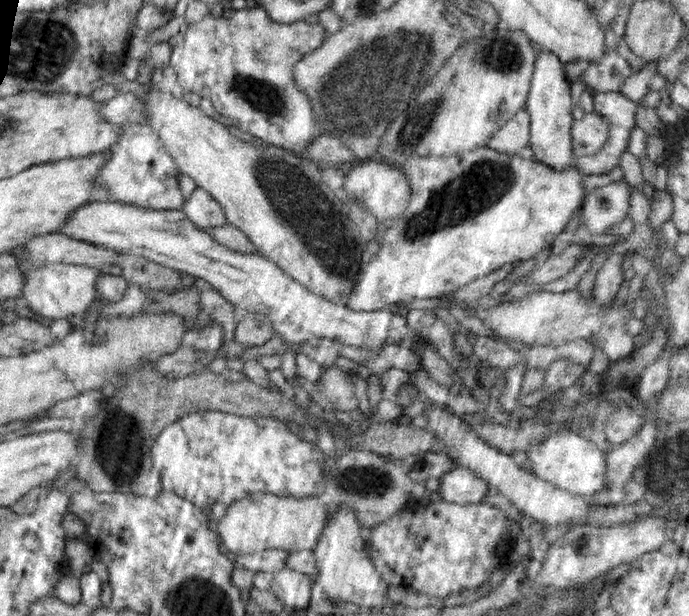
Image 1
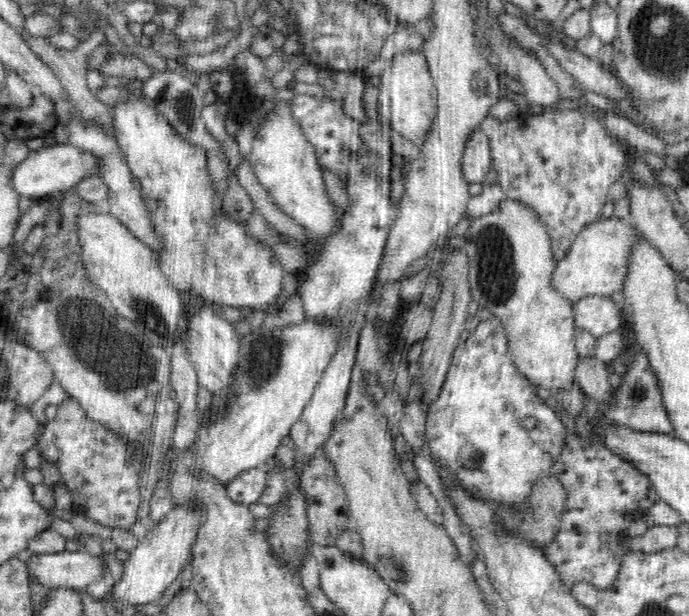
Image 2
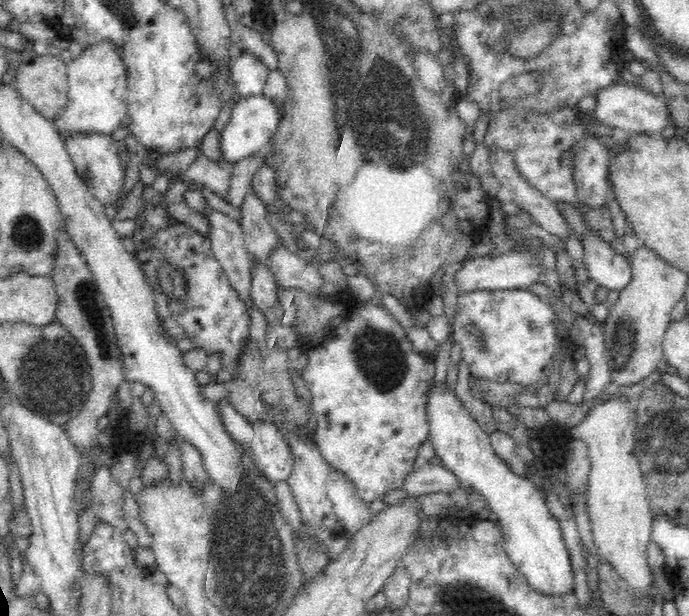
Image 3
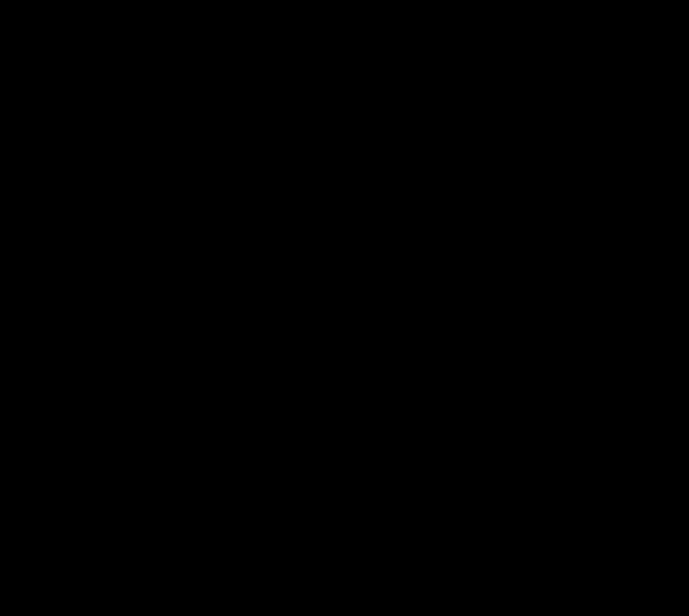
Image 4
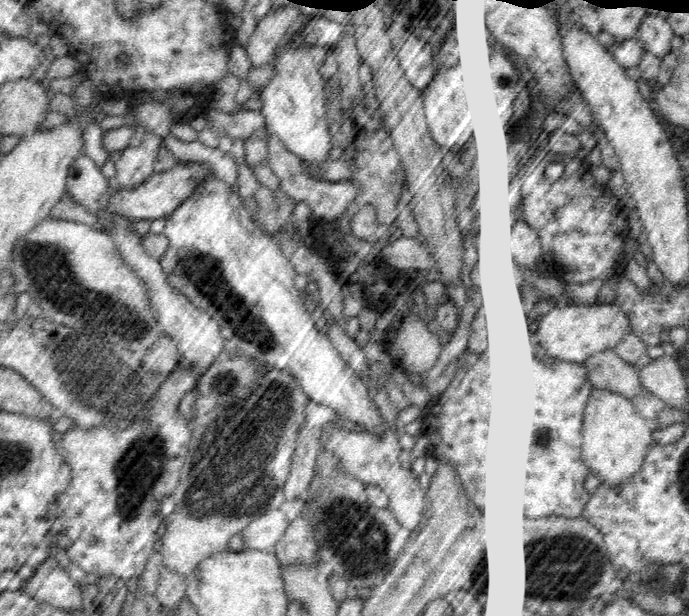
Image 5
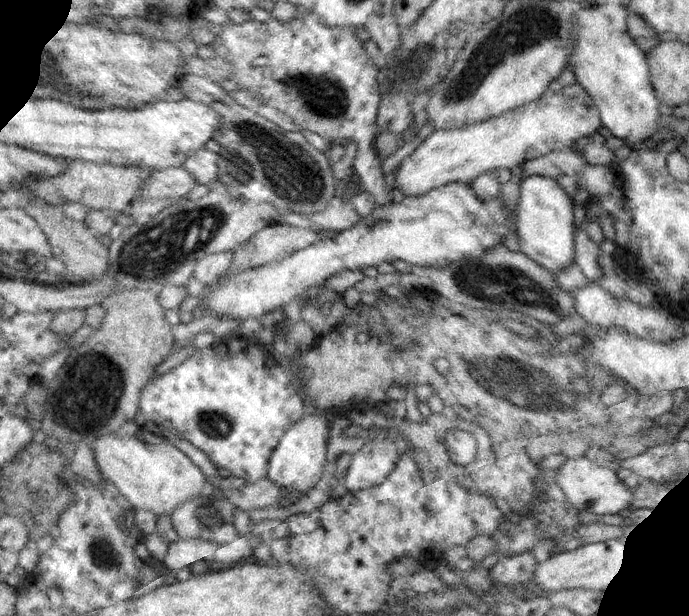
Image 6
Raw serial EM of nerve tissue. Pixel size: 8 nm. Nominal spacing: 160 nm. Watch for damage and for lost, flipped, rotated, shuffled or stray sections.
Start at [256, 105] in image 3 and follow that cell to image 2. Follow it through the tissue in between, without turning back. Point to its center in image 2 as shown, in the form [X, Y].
[58, 168]

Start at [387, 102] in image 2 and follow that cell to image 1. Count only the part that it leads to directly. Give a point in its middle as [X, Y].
[577, 466]

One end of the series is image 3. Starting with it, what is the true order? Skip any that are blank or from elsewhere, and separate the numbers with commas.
3, 6, 5, 1, 2

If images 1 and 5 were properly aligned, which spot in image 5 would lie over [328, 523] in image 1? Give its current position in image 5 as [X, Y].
[585, 346]

